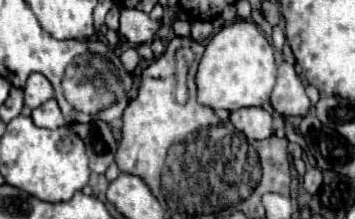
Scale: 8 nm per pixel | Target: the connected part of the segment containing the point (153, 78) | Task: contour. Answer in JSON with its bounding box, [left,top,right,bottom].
[115,37,219,197]

